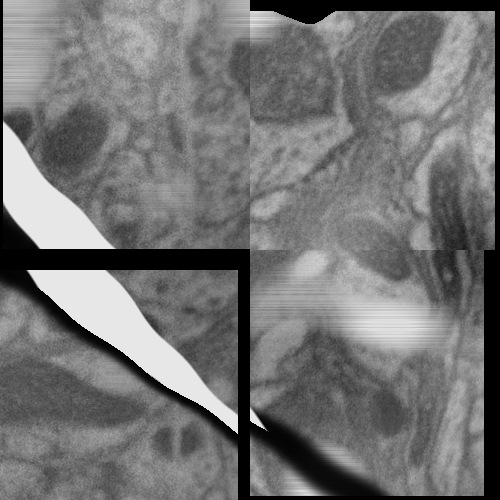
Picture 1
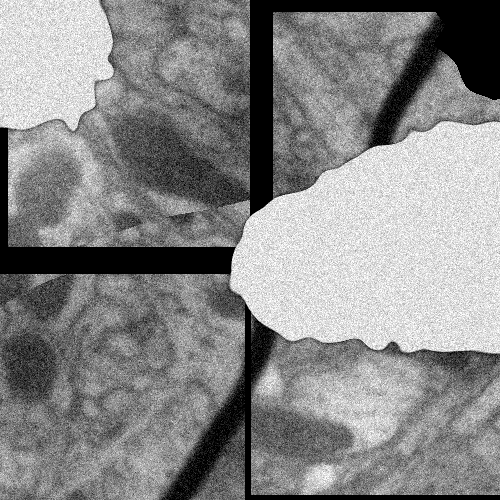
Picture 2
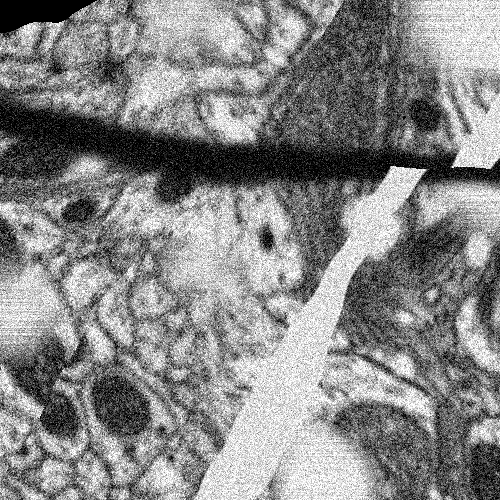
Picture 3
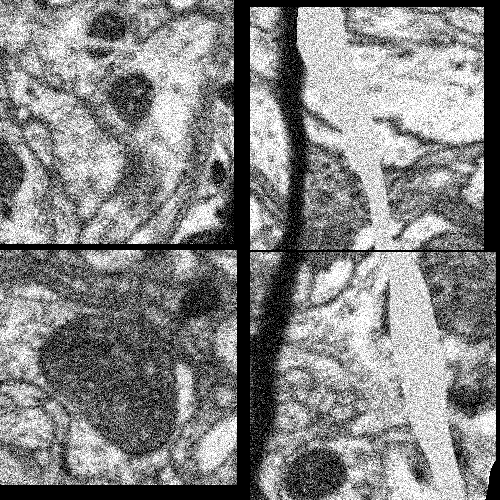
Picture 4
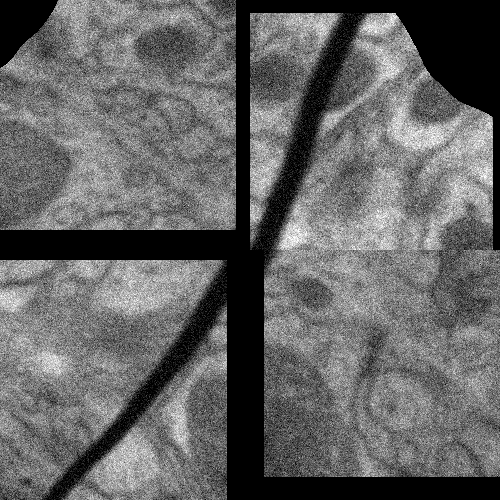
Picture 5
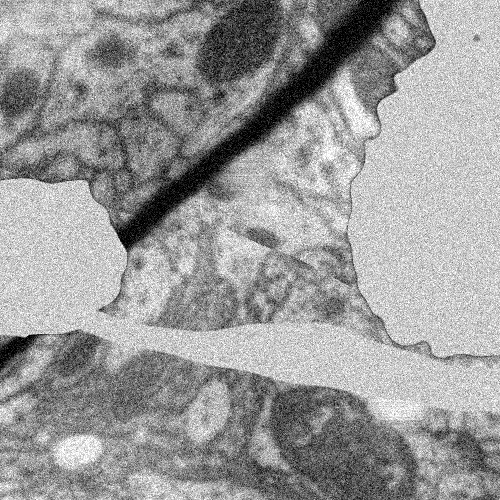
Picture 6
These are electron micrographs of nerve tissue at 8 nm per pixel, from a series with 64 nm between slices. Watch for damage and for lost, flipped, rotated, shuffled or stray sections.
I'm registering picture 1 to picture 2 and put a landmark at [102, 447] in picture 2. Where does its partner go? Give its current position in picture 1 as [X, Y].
[179, 119]

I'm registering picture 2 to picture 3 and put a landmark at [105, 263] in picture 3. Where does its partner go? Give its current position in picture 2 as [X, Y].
[149, 297]

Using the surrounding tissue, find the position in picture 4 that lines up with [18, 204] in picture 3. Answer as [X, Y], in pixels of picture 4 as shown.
[189, 215]

